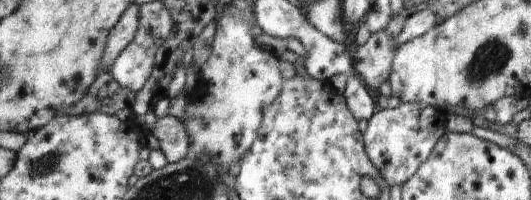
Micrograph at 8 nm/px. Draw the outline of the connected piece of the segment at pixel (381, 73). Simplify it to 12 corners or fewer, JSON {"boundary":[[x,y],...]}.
{"boundary":[[384,29],[359,46],[353,65],[371,89],[389,81],[399,45]]}

